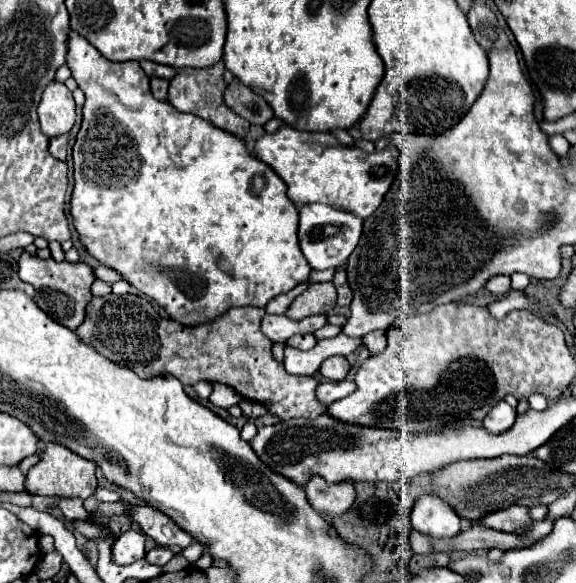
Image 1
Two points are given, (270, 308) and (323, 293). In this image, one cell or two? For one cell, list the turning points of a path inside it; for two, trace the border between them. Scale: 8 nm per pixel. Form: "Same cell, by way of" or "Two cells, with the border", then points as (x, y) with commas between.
Two cells, with the border (285, 315), (288, 306), (292, 304), (294, 298), (305, 292), (310, 283)

